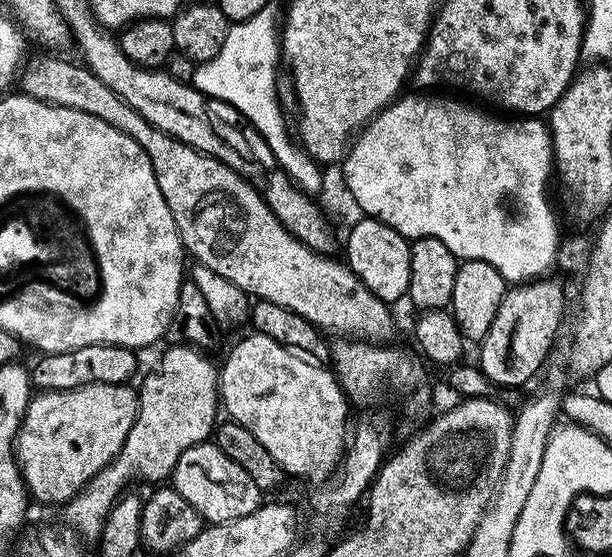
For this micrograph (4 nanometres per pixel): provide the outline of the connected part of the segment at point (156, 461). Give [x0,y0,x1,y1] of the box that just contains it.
[63,344,218,541]

